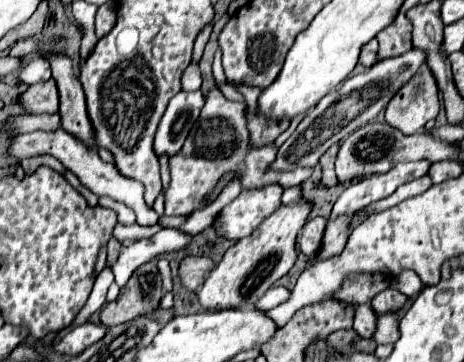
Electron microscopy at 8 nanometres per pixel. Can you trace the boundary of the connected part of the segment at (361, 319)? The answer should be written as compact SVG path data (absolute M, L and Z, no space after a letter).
M361 304L355 308L353 330L359 332L359 336L371 338L371 334L375 332L375 324L377 324L377 314L373 312L373 308L369 304Z

